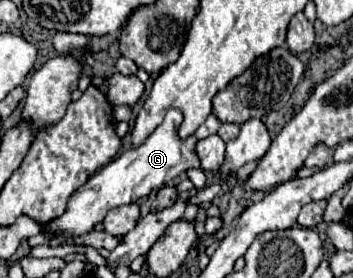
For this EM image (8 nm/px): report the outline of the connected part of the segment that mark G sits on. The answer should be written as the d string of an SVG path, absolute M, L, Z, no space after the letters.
M169 110L165 114L163 124L141 146L123 152L113 162L103 166L97 174L93 174L71 196L67 212L61 218L57 218L49 224L49 228L51 228L49 234L51 236L55 236L59 232L71 234L71 236L85 234L85 232L93 230L93 226L97 222L101 222L111 208L131 204L131 202L139 202L141 198L147 198L151 192L159 190L161 186L169 186L169 182L173 182L179 174L187 172L189 168L199 168L199 160L197 160L195 150L193 150L195 142L197 142L195 134L191 134L185 140L177 136L181 120L183 120L181 110Z

